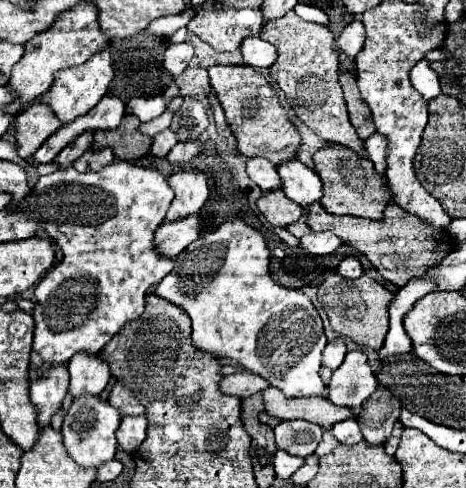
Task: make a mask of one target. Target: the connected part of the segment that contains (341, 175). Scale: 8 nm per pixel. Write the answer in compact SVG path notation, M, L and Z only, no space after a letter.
M330 143L314 153L314 165L316 173L322 179L324 195L320 199L320 205L334 215L356 215L356 217L368 217L368 219L382 219L382 211L388 205L392 193L382 183L382 177L374 171L372 161L360 157L350 147L340 147L338 143Z

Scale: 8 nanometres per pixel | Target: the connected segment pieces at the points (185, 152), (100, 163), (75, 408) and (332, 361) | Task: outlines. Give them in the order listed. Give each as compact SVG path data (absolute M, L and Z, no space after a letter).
M196 141L196 143L176 143L174 147L172 147L172 151L166 155L166 159L168 159L168 163L172 163L172 165L184 165L184 163L188 163L192 157L196 157L198 155L198 151L200 151L200 143Z
M102 149L102 151L86 151L82 157L78 157L74 161L74 169L76 171L100 171L102 167L106 167L108 163L114 161L114 155L110 149Z
M84 395L72 401L72 407L68 415L64 417L62 425L62 437L64 437L64 447L68 455L82 467L82 469L98 469L100 463L106 463L114 459L116 455L116 429L120 425L122 417L120 413L108 405L108 401L100 401L100 397Z
M336 337L336 339L328 341L328 345L324 347L324 351L322 351L322 365L332 369L332 371L336 371L342 365L344 355L346 355L346 345L344 345L344 341L340 337Z

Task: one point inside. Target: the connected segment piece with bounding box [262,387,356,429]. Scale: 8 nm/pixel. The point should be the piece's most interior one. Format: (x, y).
(319, 410)

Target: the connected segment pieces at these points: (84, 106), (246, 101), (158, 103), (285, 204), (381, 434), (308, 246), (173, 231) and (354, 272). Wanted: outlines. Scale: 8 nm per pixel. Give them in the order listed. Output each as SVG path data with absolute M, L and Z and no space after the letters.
M109 48L94 53L86 63L76 65L76 67L68 67L56 73L54 85L40 95L36 101L44 101L52 107L52 111L58 115L58 119L62 123L68 123L72 119L76 119L78 115L84 115L90 107L94 107L108 91L108 79L114 77L114 69L112 69L112 57Z
M216 65L208 69L210 85L222 103L226 119L236 135L238 153L246 157L264 157L274 165L282 161L294 159L296 149L300 147L300 135L296 127L290 123L286 111L278 103L278 97L268 85L266 77L252 67L232 67L232 65Z
M133 97L126 104L127 114L133 114L138 117L141 123L146 123L160 116L166 111L167 103L164 97Z
M264 191L262 197L256 201L256 205L268 219L268 223L278 227L286 227L298 221L298 217L304 211L302 207L298 207L298 203L290 203L290 199L282 195L282 191Z
M378 387L358 413L358 425L364 441L370 445L384 445L400 415L400 401L388 391Z
M310 231L308 235L304 235L300 239L300 247L304 247L308 253L312 255L330 255L334 253L338 247L342 245L342 241L338 239L338 235L330 233L330 231L322 231L322 233L314 233Z
M188 217L182 221L174 221L174 223L162 223L156 229L154 235L154 249L158 251L158 255L174 259L176 255L180 255L192 241L196 241L200 235L200 217Z
M348 255L348 257L344 257L342 263L338 265L338 273L340 273L342 277L346 277L346 279L356 279L356 277L362 275L362 265L360 265L360 261L358 261L356 257Z

